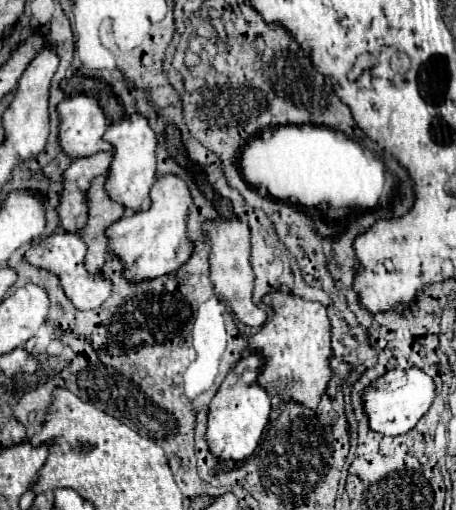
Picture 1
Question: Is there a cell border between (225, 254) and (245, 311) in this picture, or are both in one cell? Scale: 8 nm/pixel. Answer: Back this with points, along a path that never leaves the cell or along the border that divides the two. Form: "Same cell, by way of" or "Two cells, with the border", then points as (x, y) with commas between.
Same cell, by way of (231, 283)

